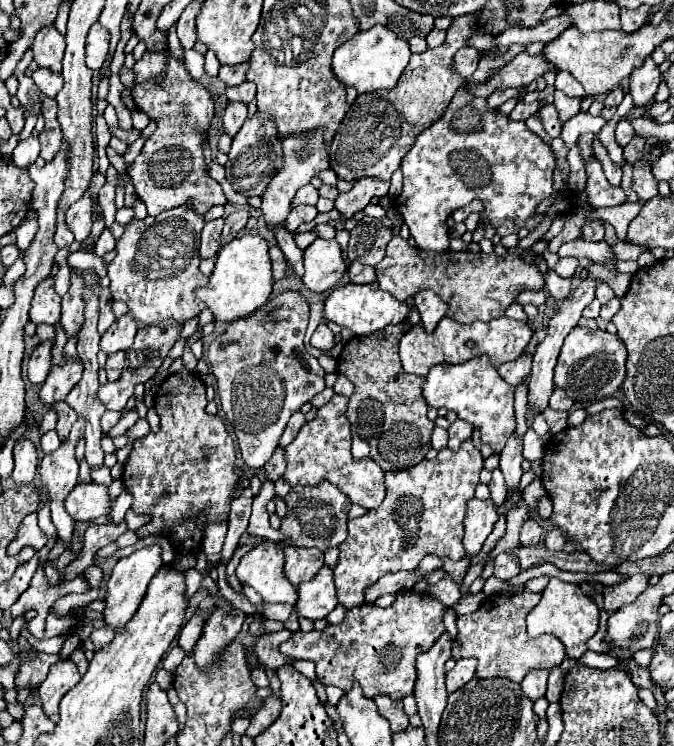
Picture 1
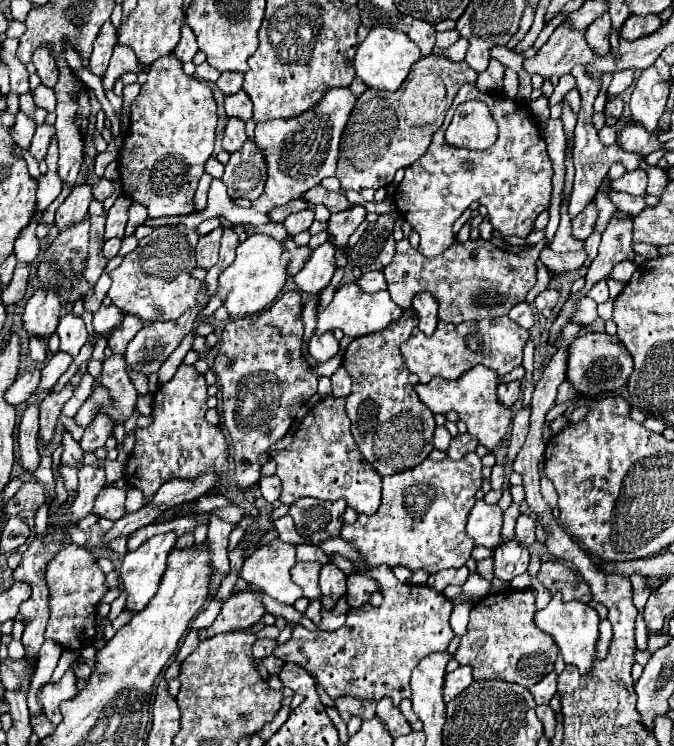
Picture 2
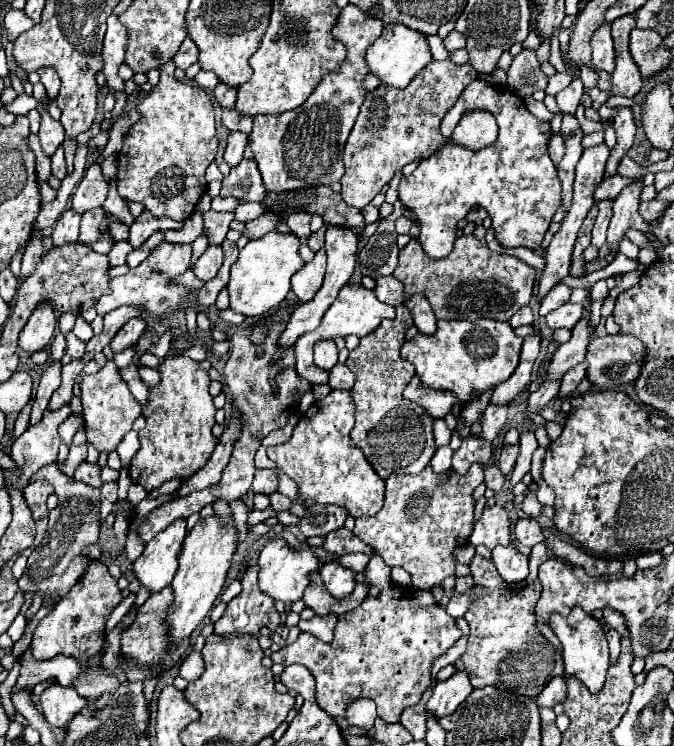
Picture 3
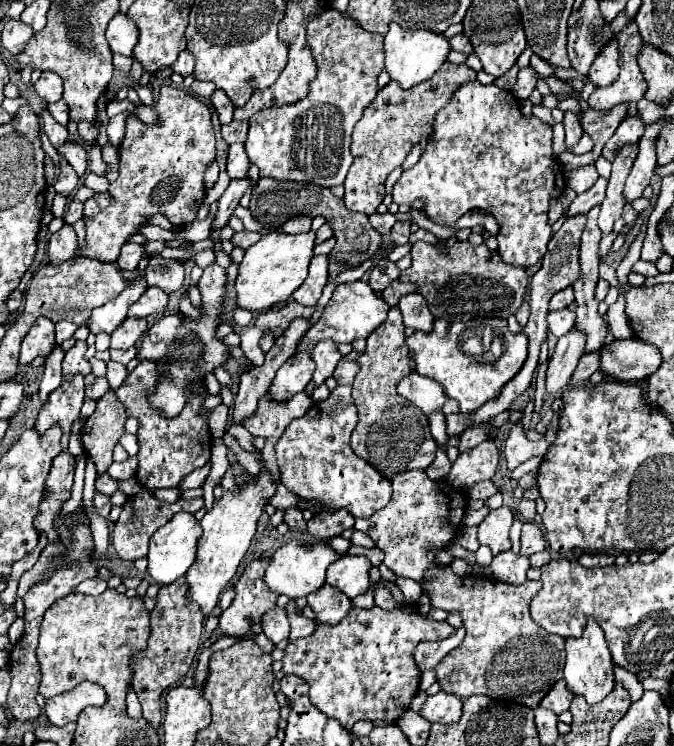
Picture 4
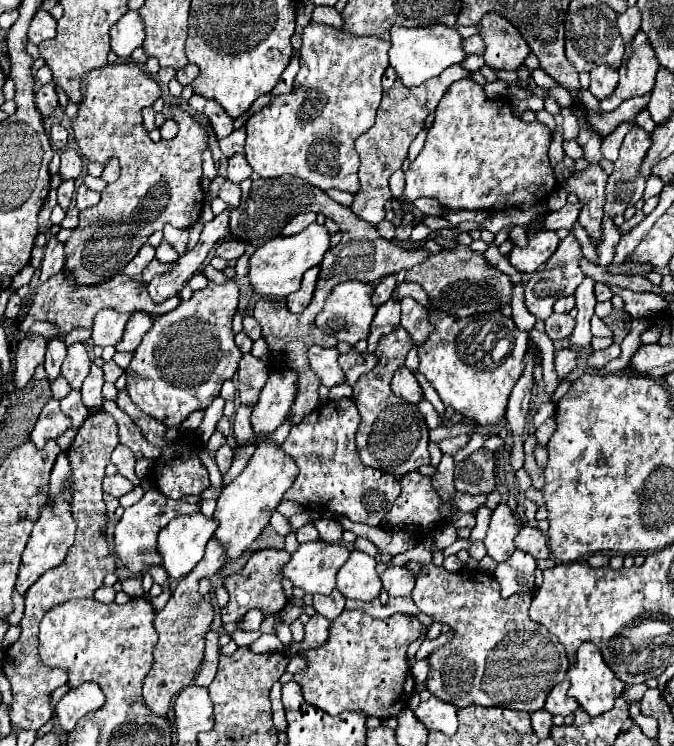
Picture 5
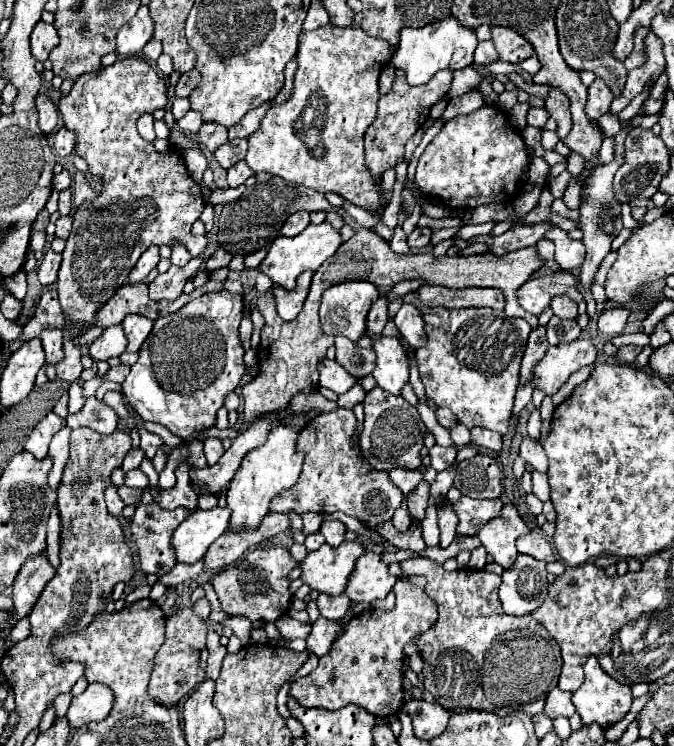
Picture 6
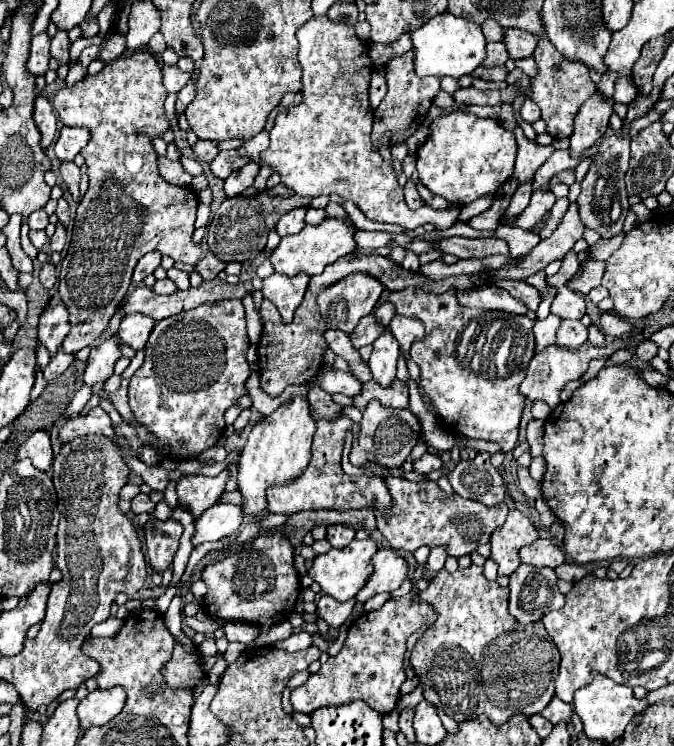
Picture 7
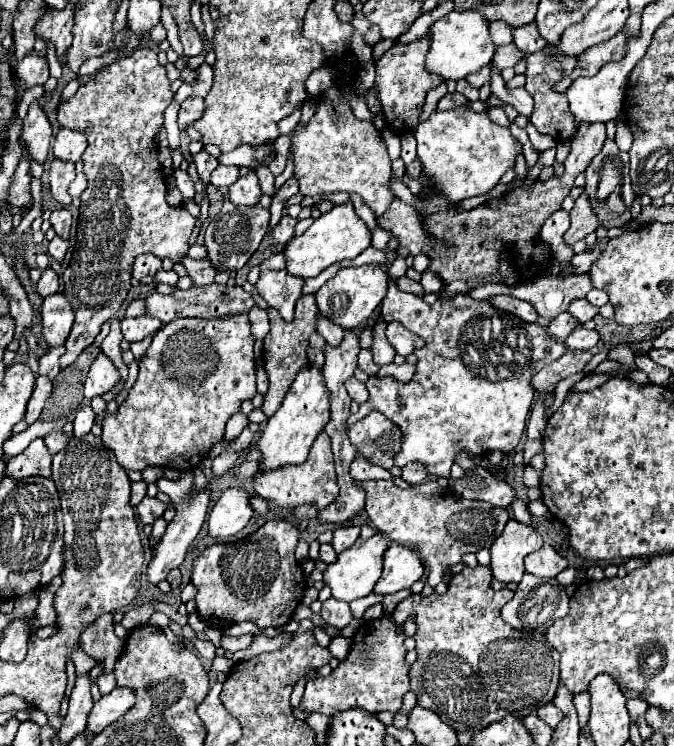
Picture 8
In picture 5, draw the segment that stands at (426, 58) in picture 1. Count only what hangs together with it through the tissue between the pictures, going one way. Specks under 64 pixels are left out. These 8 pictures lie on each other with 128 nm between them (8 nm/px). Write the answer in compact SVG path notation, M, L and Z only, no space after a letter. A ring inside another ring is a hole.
M452 64L452 68L446 68L436 80L426 80L420 84L420 88L404 88L400 80L394 82L390 90L384 90L376 122L372 128L368 128L358 140L356 140L356 152L360 156L360 170L358 170L358 180L360 180L360 190L354 194L352 202L352 212L360 216L366 222L380 222L384 218L384 204L392 198L390 188L388 188L388 178L402 166L402 162L408 156L408 146L416 138L416 134L422 130L424 120L434 114L438 102L446 94L448 86L454 84L460 78L468 78L470 72L464 70L460 64Z

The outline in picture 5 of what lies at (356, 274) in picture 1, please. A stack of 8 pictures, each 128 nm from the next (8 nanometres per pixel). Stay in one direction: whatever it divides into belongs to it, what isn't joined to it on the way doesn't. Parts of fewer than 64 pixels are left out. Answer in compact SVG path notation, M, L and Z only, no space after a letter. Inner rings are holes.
M402 282L396 286L396 294L398 298L406 298L406 296L412 296L416 302L428 306L428 294L420 288L420 284L416 282Z

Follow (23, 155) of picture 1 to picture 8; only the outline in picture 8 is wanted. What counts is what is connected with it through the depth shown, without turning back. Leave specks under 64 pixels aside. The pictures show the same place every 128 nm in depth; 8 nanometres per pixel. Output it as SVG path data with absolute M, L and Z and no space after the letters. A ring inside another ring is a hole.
M68 128L58 130L56 142L52 148L56 158L78 162L84 150L86 150L86 136L84 134L76 132L76 130L68 130Z

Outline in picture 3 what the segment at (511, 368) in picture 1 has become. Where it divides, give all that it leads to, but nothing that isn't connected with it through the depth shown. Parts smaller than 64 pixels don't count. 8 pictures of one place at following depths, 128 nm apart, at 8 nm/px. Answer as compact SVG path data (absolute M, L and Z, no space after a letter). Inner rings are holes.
M488 404L484 410L484 426L482 426L482 438L484 440L494 440L500 432L500 428L506 422L508 414L508 404Z

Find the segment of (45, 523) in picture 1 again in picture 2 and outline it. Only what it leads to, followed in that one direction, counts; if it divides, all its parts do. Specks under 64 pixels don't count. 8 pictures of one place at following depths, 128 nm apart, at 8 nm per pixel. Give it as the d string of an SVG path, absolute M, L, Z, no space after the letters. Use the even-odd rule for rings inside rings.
M42 456L38 468L33 472L36 479L48 490L50 498L55 495L55 477L52 472L52 457Z

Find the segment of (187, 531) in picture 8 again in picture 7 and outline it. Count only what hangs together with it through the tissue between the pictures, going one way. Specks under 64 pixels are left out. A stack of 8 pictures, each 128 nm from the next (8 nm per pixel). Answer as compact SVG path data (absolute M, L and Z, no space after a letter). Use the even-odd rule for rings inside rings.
M224 468L216 478L186 476L178 482L178 500L180 500L180 504L188 506L190 512L194 514L194 518L196 518L206 508L214 506L220 500L228 478L230 478L228 468Z

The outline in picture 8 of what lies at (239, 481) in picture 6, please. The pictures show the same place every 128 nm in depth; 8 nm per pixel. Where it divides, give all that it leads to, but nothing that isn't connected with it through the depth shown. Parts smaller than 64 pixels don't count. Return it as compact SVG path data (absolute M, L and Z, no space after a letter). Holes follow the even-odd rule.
M316 366L304 368L292 382L282 406L278 408L276 414L272 414L256 438L254 446L262 454L258 460L258 472L268 472L268 470L278 470L282 466L290 464L304 464L310 448L316 440L316 436L322 432L326 422L330 420L330 402L328 402L328 388L324 386L322 372Z

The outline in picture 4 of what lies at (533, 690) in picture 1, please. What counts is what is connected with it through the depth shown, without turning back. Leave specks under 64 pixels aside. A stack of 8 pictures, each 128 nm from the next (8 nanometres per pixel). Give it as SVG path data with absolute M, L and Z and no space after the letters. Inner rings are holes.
M558 680L558 682L550 688L550 692L542 698L540 708L546 708L546 710L552 710L552 712L560 714L560 712L564 712L564 710L570 708L572 698L574 698L574 694L566 688L564 680Z

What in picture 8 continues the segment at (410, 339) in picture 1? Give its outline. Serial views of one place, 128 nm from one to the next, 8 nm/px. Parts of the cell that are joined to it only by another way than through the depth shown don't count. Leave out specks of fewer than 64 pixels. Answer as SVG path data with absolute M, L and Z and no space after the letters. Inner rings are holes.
M390 282L388 294L380 304L380 314L386 322L402 322L420 334L426 344L414 351L418 362L416 376L410 382L401 383L392 376L368 378L366 388L370 398L360 404L358 414L348 418L348 426L364 418L370 410L382 412L404 434L402 450L396 454L396 466L420 462L430 474L444 478L450 478L456 452L486 454L500 450L510 454L522 438L532 406L534 392L530 380L544 364L550 364L566 352L564 342L552 340L536 322L530 324L500 312L486 300L456 294L454 298L440 298L434 304L426 304L416 294L400 292L394 282ZM486 330L488 338L484 336ZM508 336L516 338L514 348ZM432 436L446 436L456 448L432 448Z

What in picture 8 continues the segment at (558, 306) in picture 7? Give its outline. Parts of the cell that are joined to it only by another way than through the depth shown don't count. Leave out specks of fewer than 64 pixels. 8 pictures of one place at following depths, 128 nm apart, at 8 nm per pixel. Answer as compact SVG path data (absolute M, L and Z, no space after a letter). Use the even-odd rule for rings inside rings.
M572 300L570 306L568 306L568 312L570 312L580 324L584 324L584 322L592 320L592 318L598 314L598 308L592 306L588 300Z

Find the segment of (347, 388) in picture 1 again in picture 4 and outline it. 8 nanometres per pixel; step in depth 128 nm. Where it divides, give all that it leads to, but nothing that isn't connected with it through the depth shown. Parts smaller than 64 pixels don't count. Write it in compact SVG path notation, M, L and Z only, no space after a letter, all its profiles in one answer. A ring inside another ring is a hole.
M340 360L336 370L334 370L334 380L338 384L352 384L354 376L358 372L358 364L356 362L348 362L348 360Z

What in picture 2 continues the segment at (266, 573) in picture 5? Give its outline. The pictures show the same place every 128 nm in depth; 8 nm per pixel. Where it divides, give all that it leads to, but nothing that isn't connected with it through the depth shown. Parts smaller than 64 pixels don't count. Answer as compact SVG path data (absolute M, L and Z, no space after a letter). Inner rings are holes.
M240 592L236 596L230 596L224 602L214 624L204 630L198 630L198 636L200 636L200 640L206 640L206 638L212 638L220 632L246 630L252 624L256 624L264 612L266 610L256 596L252 596L250 592Z

